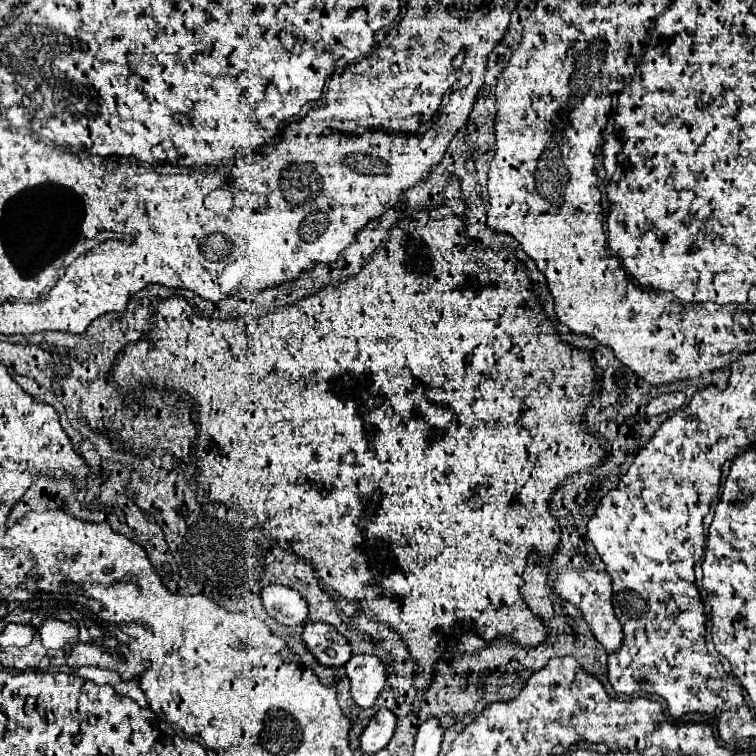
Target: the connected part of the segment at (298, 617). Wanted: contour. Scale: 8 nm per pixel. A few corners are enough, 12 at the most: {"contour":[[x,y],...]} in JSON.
{"contour":[[269,585],[263,607],[281,625],[303,625],[309,605],[291,587]]}

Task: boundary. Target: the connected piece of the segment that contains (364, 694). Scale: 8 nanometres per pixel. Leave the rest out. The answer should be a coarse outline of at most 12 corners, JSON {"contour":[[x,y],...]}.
{"contour":[[353,655],[345,669],[355,703],[373,707],[385,687],[385,663]]}

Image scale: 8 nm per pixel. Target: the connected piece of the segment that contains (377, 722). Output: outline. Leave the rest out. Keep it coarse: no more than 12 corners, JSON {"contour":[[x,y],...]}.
{"contour":[[381,709],[361,735],[369,755],[385,749],[395,733],[397,717]]}

